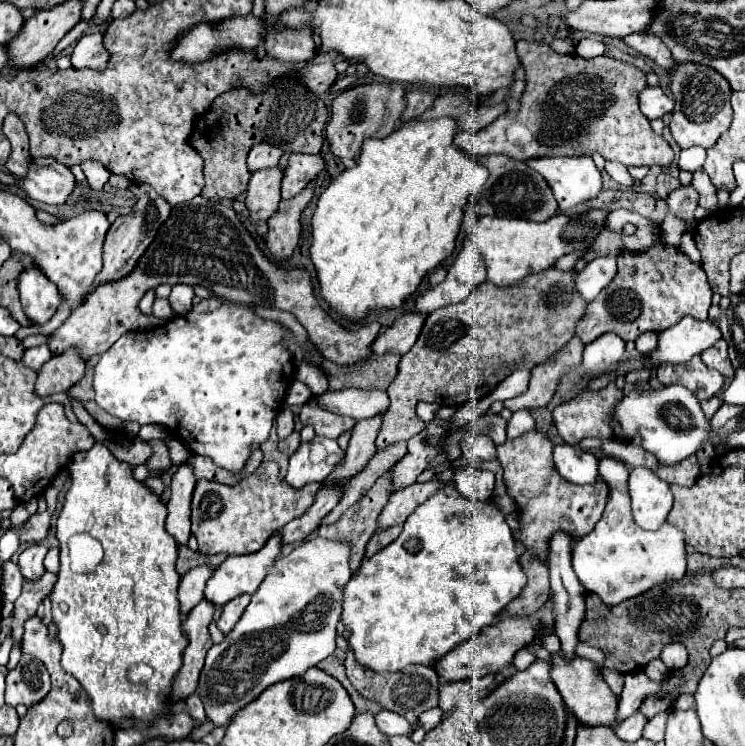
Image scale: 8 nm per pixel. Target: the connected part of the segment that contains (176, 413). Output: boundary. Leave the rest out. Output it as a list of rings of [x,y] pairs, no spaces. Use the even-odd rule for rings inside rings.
[[[225,302],[221,308],[213,310],[213,312],[205,312],[205,314],[195,314],[195,312],[189,312],[185,316],[177,316],[173,318],[171,322],[163,324],[163,326],[157,326],[157,328],[151,328],[151,330],[141,330],[141,332],[127,332],[123,334],[103,356],[101,360],[97,362],[95,366],[95,376],[93,376],[93,388],[95,388],[95,402],[107,410],[109,414],[125,420],[125,422],[139,422],[139,424],[165,424],[173,430],[173,426],[185,442],[187,446],[195,452],[195,454],[203,454],[203,456],[211,456],[219,466],[231,470],[231,472],[239,472],[245,464],[245,460],[249,458],[251,454],[251,448],[257,448],[261,446],[267,438],[269,438],[269,432],[271,432],[271,426],[273,426],[273,420],[275,420],[275,414],[279,410],[279,406],[283,404],[285,400],[285,394],[287,394],[287,386],[291,386],[291,382],[295,380],[295,366],[293,366],[293,360],[291,360],[291,354],[287,352],[285,348],[285,338],[281,338],[281,330],[279,330],[279,322],[269,322],[269,320],[261,320],[257,318],[249,306],[241,306],[241,304],[229,304]]]

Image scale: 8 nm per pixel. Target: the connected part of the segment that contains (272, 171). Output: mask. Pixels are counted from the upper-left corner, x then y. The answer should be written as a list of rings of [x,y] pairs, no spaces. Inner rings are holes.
[[[273,166],[265,170],[257,170],[249,180],[247,190],[247,208],[251,212],[251,220],[267,220],[271,214],[275,214],[279,202],[281,202],[281,180],[283,180],[283,168]]]

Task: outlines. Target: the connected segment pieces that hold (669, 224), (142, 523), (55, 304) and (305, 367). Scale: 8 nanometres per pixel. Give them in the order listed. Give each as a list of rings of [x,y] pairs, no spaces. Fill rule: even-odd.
[[[669,214],[669,216],[663,220],[661,230],[663,230],[663,242],[679,248],[681,236],[683,236],[683,232],[685,232],[685,230],[683,230],[683,222],[679,222],[679,218],[671,218],[671,214]]]
[[[95,442],[95,446],[87,452],[79,452],[75,454],[75,458],[71,458],[69,462],[69,472],[71,472],[71,480],[73,480],[73,486],[71,490],[67,492],[65,496],[65,504],[61,508],[61,514],[57,518],[57,538],[59,538],[59,546],[61,546],[61,570],[59,570],[59,578],[55,582],[55,588],[53,588],[49,598],[52,604],[52,617],[53,622],[57,624],[57,638],[63,646],[63,656],[61,656],[61,666],[65,672],[73,674],[79,684],[83,686],[83,690],[87,692],[87,696],[91,698],[91,708],[93,708],[93,714],[97,720],[103,720],[103,722],[109,722],[111,726],[119,726],[119,722],[123,720],[131,720],[133,722],[133,728],[137,730],[147,730],[155,724],[155,720],[167,716],[171,712],[171,690],[173,690],[173,680],[183,664],[183,650],[187,648],[189,644],[189,638],[185,636],[183,632],[183,614],[181,614],[181,606],[179,606],[179,580],[181,576],[177,574],[175,570],[175,560],[177,560],[177,542],[173,540],[173,536],[165,530],[165,516],[167,516],[167,506],[159,500],[157,494],[149,492],[141,482],[137,482],[133,476],[131,476],[131,466],[125,464],[125,462],[119,462],[111,450],[101,444],[101,442]],[[75,532],[87,532],[91,534],[93,538],[97,538],[101,544],[103,544],[103,550],[105,550],[105,556],[103,556],[103,562],[97,566],[95,572],[91,574],[75,574],[69,570],[69,550],[67,550],[67,542],[69,538],[75,534]]]
[[[33,266],[19,276],[19,294],[23,312],[35,324],[49,322],[61,304],[55,284],[49,282],[43,272]]]
[[[305,362],[298,365],[296,378],[304,382],[313,394],[323,394],[328,390],[328,382],[325,374],[316,366]]]

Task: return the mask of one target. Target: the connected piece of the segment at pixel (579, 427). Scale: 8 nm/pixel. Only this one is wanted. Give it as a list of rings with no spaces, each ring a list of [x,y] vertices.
[[[609,382],[601,390],[587,390],[583,398],[575,398],[575,402],[559,404],[553,410],[553,422],[557,426],[559,436],[567,444],[577,444],[583,438],[611,438],[607,434],[607,410],[623,396],[623,390]]]

